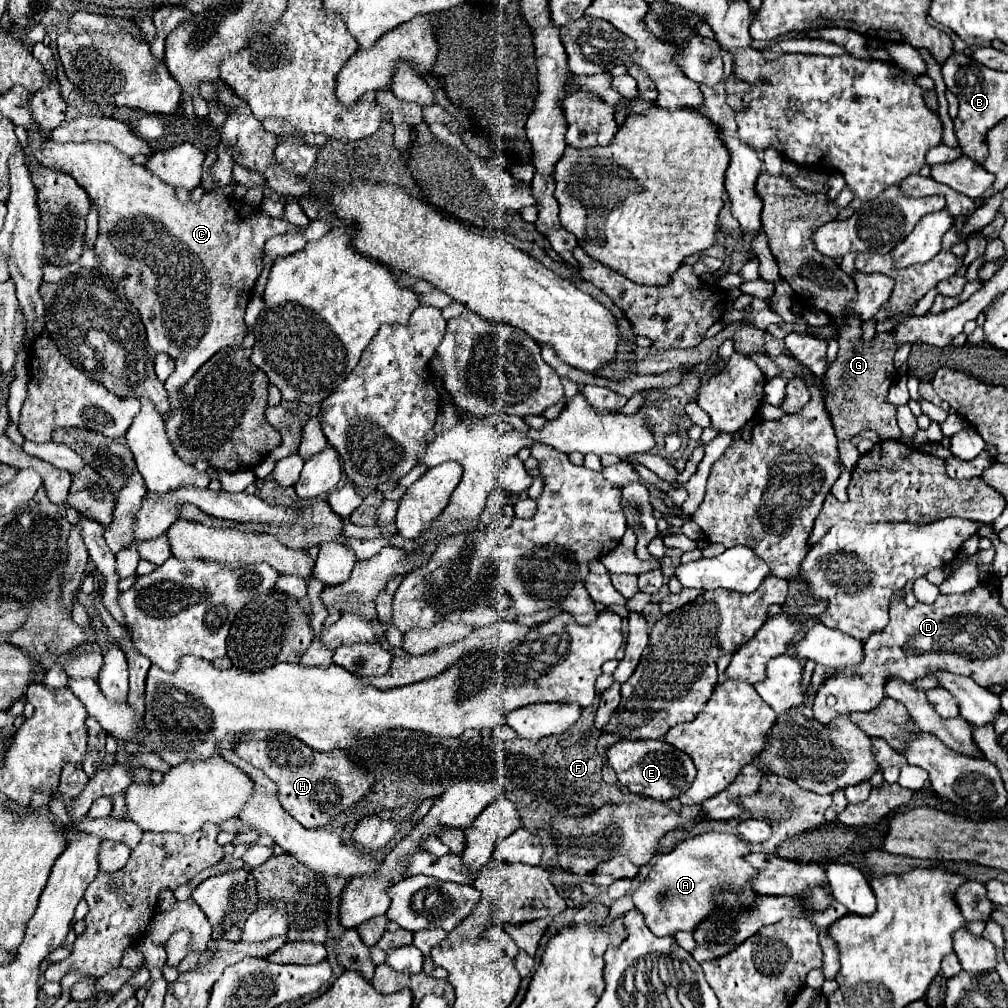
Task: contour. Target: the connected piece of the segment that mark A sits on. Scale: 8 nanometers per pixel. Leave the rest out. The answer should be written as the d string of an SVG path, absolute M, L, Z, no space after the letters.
M707 832L687 838L681 846L675 846L671 852L655 860L655 864L647 870L641 886L633 892L633 904L645 914L645 924L649 930L655 932L655 936L671 936L679 930L693 932L693 928L697 928L697 924L705 920L703 912L713 912L715 908L741 914L749 910L759 896L757 892L753 892L751 886L751 880L757 872L753 872L753 866L745 860L745 856L749 854L751 844L729 832Z

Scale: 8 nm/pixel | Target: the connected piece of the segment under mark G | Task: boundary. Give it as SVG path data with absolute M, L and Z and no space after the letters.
M857 316L847 318L847 328L837 328L841 334L839 338L839 354L837 360L831 364L831 368L825 372L825 382L827 382L827 396L825 396L825 406L833 416L835 432L839 440L849 440L851 436L863 432L863 430L873 430L879 434L881 440L897 440L899 438L899 428L895 420L895 406L887 402L887 392L893 384L893 354L895 354L895 344L891 332L877 334L871 344L861 342L861 320Z

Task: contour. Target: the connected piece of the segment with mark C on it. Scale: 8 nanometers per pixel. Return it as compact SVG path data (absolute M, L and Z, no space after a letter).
M45 142L45 148L43 152L41 150L35 150L35 156L41 160L41 164L49 166L49 168L61 168L63 172L71 174L89 194L91 202L95 204L97 212L99 212L99 236L97 236L97 242L95 242L95 252L99 256L99 270L107 276L111 276L113 280L117 280L123 288L125 288L125 294L129 298L129 302L139 310L141 314L141 320L145 324L145 330L147 330L147 342L149 346L155 350L155 352L165 352L169 354L173 360L175 360L175 372L167 378L165 382L165 388L169 392L169 400L171 400L171 410L165 414L165 418L175 410L179 408L179 400L181 400L181 386L219 350L227 348L227 346L239 346L245 338L245 334L249 332L249 328L245 326L243 322L243 316L245 316L245 308L249 304L249 292L253 290L253 284L257 280L257 276L261 274L263 266L261 266L261 252L263 252L263 244L275 236L275 234L285 234L285 232L291 232L291 228L297 232L295 226L291 226L287 220L279 220L279 218L271 218L261 206L253 208L249 204L245 204L243 200L237 200L233 196L223 196L223 194L213 194L213 192L205 192L203 200L201 202L189 202L187 206L181 206L181 202L175 198L175 188L161 182L157 176L153 176L145 166L137 166L131 162L131 158L123 156L121 152L117 152L117 148L113 148L111 144L105 144L105 142L81 142L81 144L53 144L53 142Z

